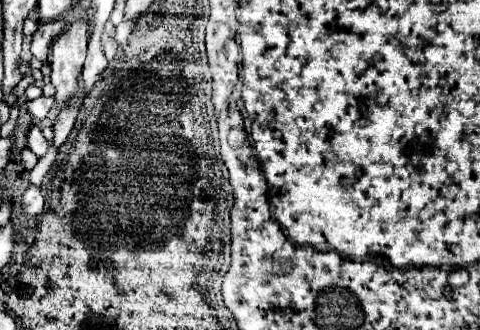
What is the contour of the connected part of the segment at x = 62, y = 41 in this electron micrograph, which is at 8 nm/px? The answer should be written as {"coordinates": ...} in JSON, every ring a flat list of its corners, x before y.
{"coordinates":[[85,20,73,22,51,46,51,84,55,86,57,106,67,104,81,90,81,70,87,54,89,24]]}

